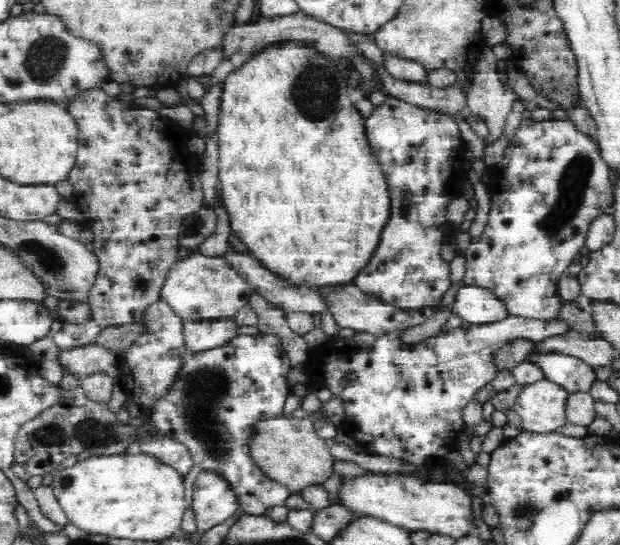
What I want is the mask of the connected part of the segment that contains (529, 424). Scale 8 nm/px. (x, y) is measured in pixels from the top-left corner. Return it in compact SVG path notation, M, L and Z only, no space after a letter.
M541 379L526 385L512 410L521 418L521 428L537 434L557 431L566 423L568 393L558 384Z

